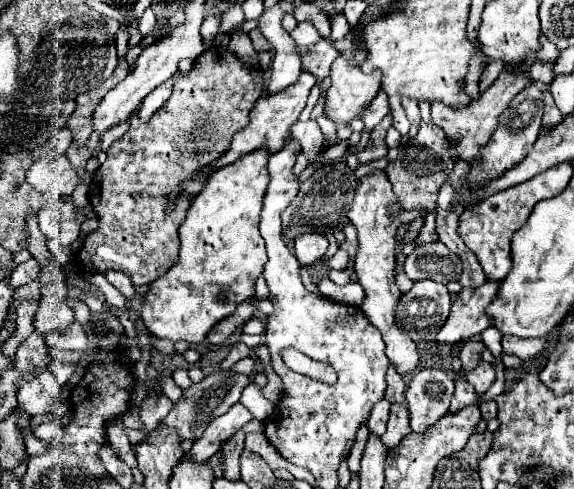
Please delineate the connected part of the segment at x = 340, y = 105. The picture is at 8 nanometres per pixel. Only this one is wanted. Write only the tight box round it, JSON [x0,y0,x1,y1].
[325,36,381,124]

